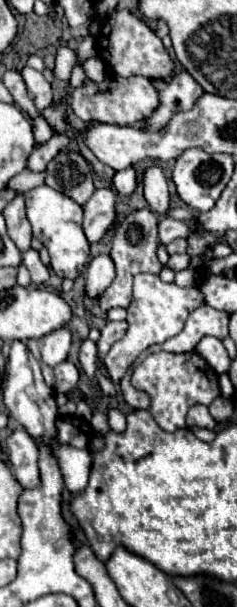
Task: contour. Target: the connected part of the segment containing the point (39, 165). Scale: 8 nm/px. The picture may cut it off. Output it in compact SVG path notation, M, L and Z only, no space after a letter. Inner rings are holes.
M53 135L45 145L39 145L39 147L31 153L27 169L35 171L35 173L45 171L45 165L47 165L61 149L65 149L67 143L69 143L69 137L65 137L65 135Z

